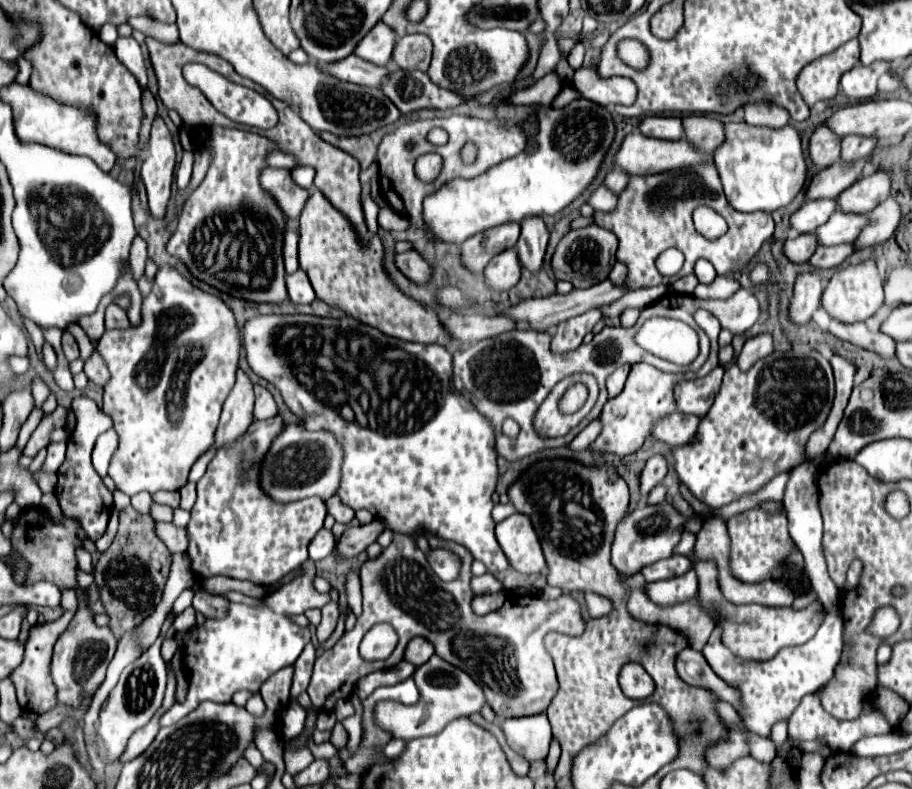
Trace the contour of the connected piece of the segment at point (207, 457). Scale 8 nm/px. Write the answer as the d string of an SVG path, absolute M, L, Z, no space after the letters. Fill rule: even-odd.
M210 448L206 453L204 453L204 455L200 456L200 459L198 459L190 469L190 477L188 477L188 481L194 481L194 483L196 483L196 481L206 473L208 463L212 460L215 453L216 450L214 448Z

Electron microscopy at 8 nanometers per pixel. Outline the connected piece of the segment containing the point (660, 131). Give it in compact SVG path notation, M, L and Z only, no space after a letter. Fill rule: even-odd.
M644 117L638 123L638 131L648 137L676 141L684 137L682 121L678 117Z

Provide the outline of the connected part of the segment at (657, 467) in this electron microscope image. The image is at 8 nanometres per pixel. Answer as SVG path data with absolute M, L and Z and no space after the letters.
M658 453L658 455L654 455L654 457L648 459L648 463L646 463L644 471L642 471L642 487L640 487L642 501L640 501L640 507L646 505L646 497L648 497L650 489L662 481L662 477L666 475L666 471L668 471L668 463L666 463L664 455Z

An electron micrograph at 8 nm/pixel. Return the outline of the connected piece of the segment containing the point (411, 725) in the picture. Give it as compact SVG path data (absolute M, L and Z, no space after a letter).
M432 655L424 665L420 665L414 673L416 687L420 689L420 701L412 707L406 707L398 702L382 701L375 707L374 717L376 724L392 734L393 738L402 738L406 741L426 735L436 735L458 717L470 717L478 713L486 703L482 689L458 667L446 663L438 655Z

